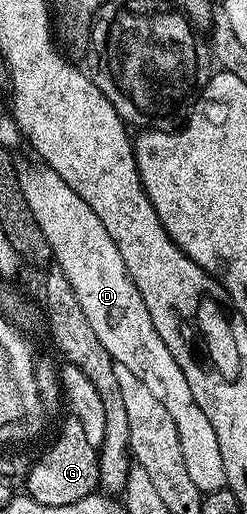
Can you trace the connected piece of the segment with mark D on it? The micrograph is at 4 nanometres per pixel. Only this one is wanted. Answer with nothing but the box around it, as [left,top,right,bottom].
[19,163,227,493]

